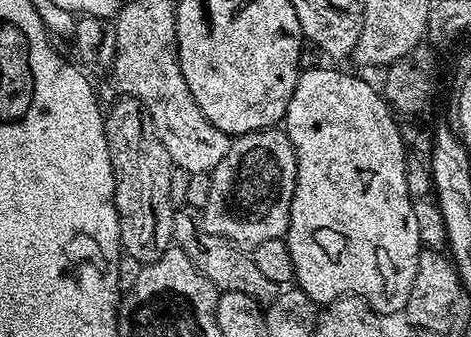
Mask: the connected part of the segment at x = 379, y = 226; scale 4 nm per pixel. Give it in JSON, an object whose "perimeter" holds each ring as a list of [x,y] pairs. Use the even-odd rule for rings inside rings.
{"perimeter":[[[303,69],[298,76],[298,83],[292,92],[292,100],[286,109],[284,119],[286,135],[294,145],[294,154],[298,158],[298,175],[296,188],[292,196],[290,209],[290,227],[284,235],[288,248],[292,252],[292,264],[297,289],[305,292],[313,302],[329,304],[338,298],[357,296],[363,298],[379,315],[387,316],[393,310],[405,311],[410,293],[412,280],[416,280],[418,267],[418,253],[424,248],[420,240],[420,232],[416,228],[416,212],[412,212],[412,200],[408,196],[408,147],[402,140],[402,131],[398,128],[398,120],[390,109],[389,102],[381,93],[378,94],[362,78],[354,74],[345,74],[342,70],[306,70]]]}

